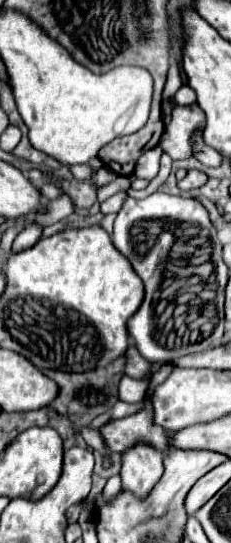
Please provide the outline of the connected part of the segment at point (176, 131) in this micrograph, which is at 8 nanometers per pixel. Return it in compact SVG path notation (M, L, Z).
M176 106L172 110L172 120L166 124L160 138L162 150L170 158L190 158L190 136L196 128L204 128L204 112L200 110L200 106Z

